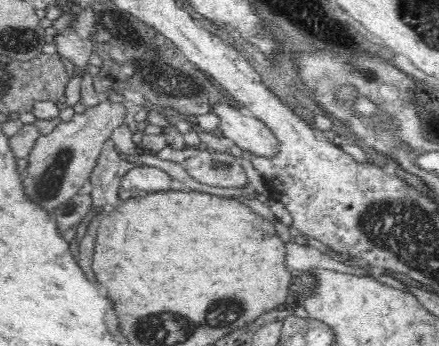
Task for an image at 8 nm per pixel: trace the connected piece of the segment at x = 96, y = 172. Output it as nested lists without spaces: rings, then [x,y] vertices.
[[[112,139],[106,140],[96,164],[90,174],[90,210],[108,207],[116,202],[116,186],[121,186],[122,176],[131,166],[131,163],[121,159],[119,150]]]

